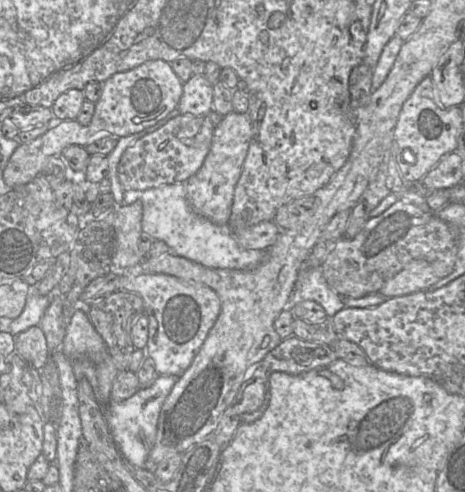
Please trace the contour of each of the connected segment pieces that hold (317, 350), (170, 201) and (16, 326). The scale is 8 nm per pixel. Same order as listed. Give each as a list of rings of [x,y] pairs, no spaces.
[[[294,335],[282,340],[260,363],[266,374],[263,403],[256,411],[240,415],[240,422],[252,423],[265,412],[270,400],[269,378],[273,372],[299,375],[328,366],[337,359],[332,347],[327,344],[308,342]]]
[[[186,183],[161,185],[147,190],[125,190],[123,204],[141,202],[142,231],[155,240],[167,244],[170,252],[212,269],[247,270],[260,265],[266,250],[244,249],[236,241],[228,226],[220,226],[196,214],[186,198]]]
[[[36,285],[29,286],[25,307],[19,317],[10,323],[9,333],[16,337],[30,327],[38,326],[50,303],[51,298],[40,295]]]

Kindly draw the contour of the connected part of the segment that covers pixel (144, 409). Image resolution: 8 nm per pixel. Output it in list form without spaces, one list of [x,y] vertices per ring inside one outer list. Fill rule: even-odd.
[[[159,375],[151,386],[139,389],[122,402],[110,401],[106,407],[105,419],[113,441],[121,455],[135,467],[146,468],[149,453],[156,441],[162,405],[178,378],[174,375]]]

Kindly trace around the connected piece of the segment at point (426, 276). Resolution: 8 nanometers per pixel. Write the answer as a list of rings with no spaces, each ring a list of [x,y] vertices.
[[[414,260],[389,279],[378,293],[387,298],[409,295],[430,289],[439,278],[425,260]]]

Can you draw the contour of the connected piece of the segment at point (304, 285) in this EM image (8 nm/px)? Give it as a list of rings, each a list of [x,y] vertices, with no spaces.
[[[307,264],[298,273],[287,309],[292,310],[304,301],[313,301],[320,304],[329,319],[332,319],[336,313],[346,307],[343,298],[327,284],[322,267],[311,267]]]

